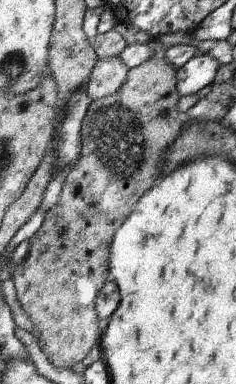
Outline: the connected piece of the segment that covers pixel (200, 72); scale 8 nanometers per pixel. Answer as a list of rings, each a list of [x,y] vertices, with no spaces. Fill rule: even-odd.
[[[199,53],[178,70],[178,91],[185,96],[197,94],[216,81],[219,71],[219,60],[212,58],[210,54]]]

